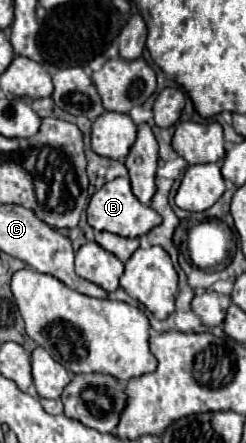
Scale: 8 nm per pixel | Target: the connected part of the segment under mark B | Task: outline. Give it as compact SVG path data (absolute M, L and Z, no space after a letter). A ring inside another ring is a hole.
M118 177L110 183L106 183L104 187L100 187L88 205L88 223L96 229L96 231L108 231L108 233L116 233L122 237L142 237L146 235L150 229L154 229L156 225L162 223L162 217L148 205L142 205L132 189L130 189L130 181L126 177Z

